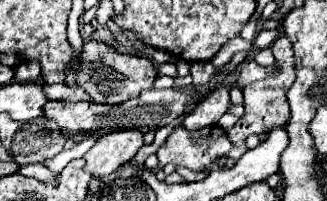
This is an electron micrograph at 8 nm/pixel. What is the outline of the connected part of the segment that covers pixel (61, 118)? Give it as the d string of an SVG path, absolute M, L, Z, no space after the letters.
M193 86L183 88L167 88L167 90L145 90L137 98L131 98L123 104L109 106L109 104L93 104L93 102L65 102L65 100L49 100L43 108L43 116L47 120L55 120L67 140L73 140L75 136L91 136L93 140L105 136L107 132L117 130L129 130L137 128L139 132L155 132L161 126L171 124L179 114L183 114L185 104L189 98L195 96Z

